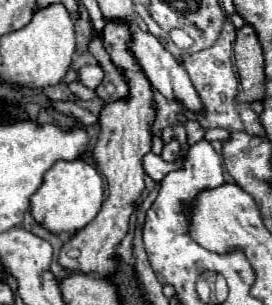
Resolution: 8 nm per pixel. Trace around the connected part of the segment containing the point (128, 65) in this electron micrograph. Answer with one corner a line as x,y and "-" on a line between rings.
107,22
103,30
103,46
111,54
111,60
115,66
125,70
125,76
129,78
129,98
117,100
103,106
103,112
99,116
99,140
95,144
93,156
97,162
99,172
109,182
109,196
103,202
99,214
93,222
89,222
83,230
79,230
67,244
61,248
59,262
69,272
83,270
83,272
97,272
101,276
109,276
117,268
117,252
115,246
123,240
129,228
129,216
135,208
135,200
141,196
145,184
143,184
143,164
141,158
151,152
151,124
155,120
153,110
153,92
147,76
141,72
137,60
127,50
127,44
131,40
131,32
125,22

